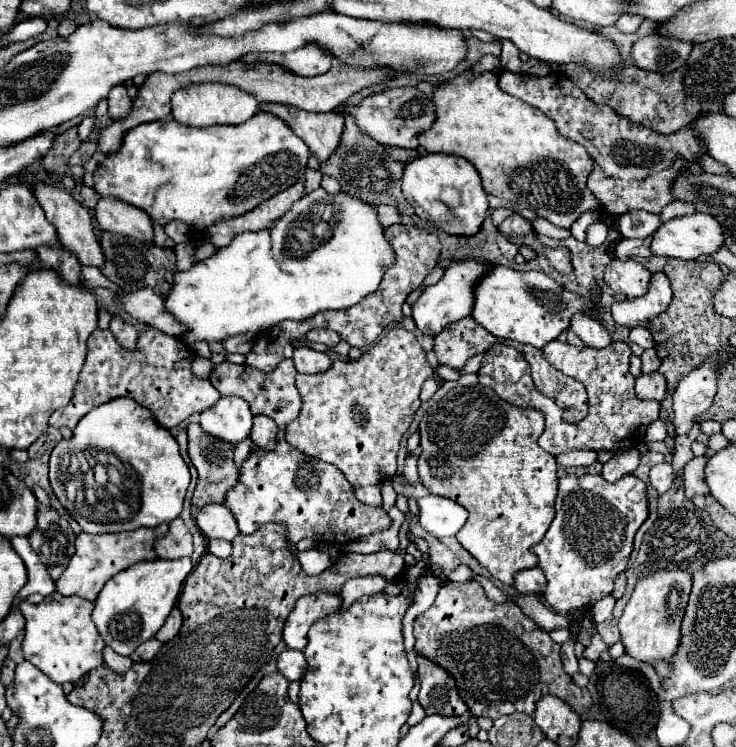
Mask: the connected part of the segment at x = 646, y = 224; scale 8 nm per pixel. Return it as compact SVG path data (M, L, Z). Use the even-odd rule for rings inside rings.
M629 211L617 219L617 229L623 237L643 239L651 235L657 225L661 225L661 217L649 211Z

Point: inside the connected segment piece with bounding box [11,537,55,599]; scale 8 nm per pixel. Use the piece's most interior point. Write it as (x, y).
(39, 581)

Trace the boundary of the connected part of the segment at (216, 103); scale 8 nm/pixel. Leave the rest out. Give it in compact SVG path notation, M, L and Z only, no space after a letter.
M217 83L185 85L185 89L179 89L177 93L173 93L171 105L173 105L173 117L179 123L185 123L191 127L241 125L259 111L255 97L249 97L249 93L245 93L243 89L237 89L235 85L217 85Z

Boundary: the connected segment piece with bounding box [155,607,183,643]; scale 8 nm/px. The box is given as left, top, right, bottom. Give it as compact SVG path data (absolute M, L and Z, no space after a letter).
M175 607L171 613L169 613L169 617L167 617L167 621L163 623L163 627L157 631L157 635L155 635L155 639L159 639L159 641L163 641L163 643L167 643L169 639L173 639L177 633L179 633L179 629L181 629L181 611Z

